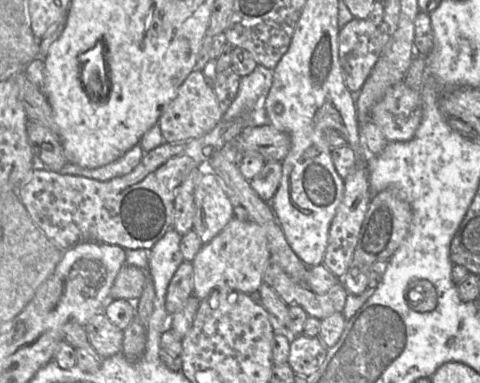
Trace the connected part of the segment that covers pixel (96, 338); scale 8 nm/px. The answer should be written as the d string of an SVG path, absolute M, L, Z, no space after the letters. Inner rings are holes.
M104 313L93 316L85 325L89 343L103 358L122 353L123 331L116 327Z

